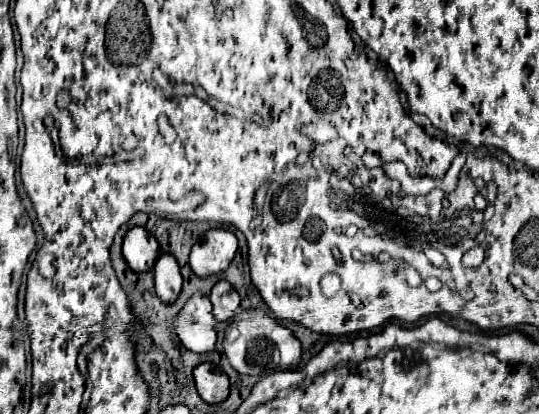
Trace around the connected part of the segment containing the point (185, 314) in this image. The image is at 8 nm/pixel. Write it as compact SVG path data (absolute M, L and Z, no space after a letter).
M195 293L177 315L175 333L189 351L205 355L215 351L215 323L211 301L205 295Z

